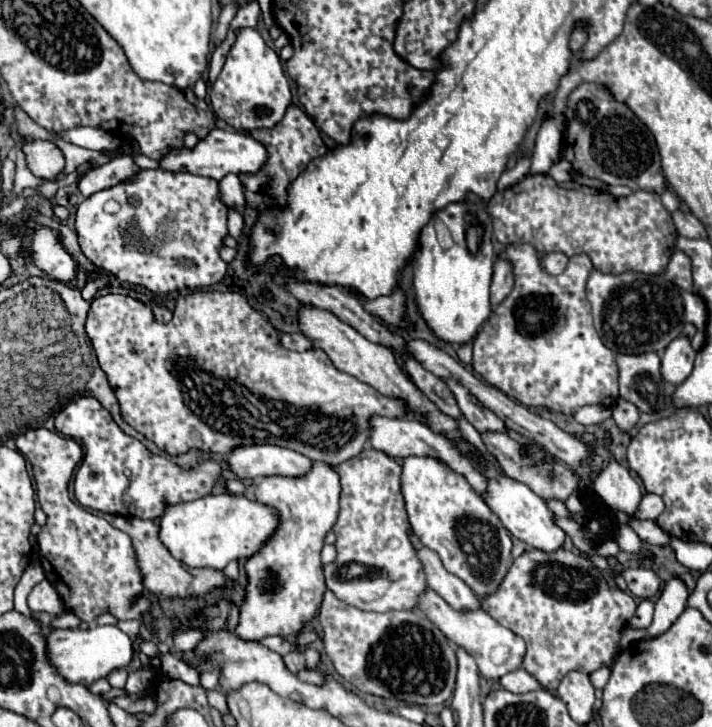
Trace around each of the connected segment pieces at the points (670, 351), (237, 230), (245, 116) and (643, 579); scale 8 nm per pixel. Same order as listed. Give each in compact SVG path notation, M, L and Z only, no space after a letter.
M681 335L671 341L661 357L661 375L665 381L681 385L693 371L695 349L691 347L691 337Z
M229 207L229 235L231 237L235 237L235 239L239 239L239 235L241 235L241 231L243 231L243 217L241 217L241 213L235 209L235 207Z
M241 29L237 33L235 45L231 47L219 77L211 85L209 101L219 119L243 133L275 127L283 119L287 107L291 105L291 89L279 55L255 29Z
M645 567L623 569L623 577L627 581L629 593L639 599L653 599L661 589L661 579L657 577L657 573Z

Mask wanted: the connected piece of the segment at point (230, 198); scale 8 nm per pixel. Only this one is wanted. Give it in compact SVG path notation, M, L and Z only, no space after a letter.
M225 175L225 179L219 181L219 187L221 187L221 199L225 199L225 205L241 207L241 213L243 213L245 197L243 197L243 187L241 187L239 177L237 175Z

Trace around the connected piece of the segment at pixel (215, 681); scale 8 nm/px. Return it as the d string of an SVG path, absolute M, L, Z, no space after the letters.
M215 669L212 672L205 672L200 675L200 683L206 690L215 689L219 684L220 670Z

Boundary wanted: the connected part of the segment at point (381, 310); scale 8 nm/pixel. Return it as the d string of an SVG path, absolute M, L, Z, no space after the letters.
M397 289L389 297L381 297L381 299L373 299L373 301L361 299L361 303L371 315L377 315L377 317L385 319L389 325L403 325L405 293L401 289Z

